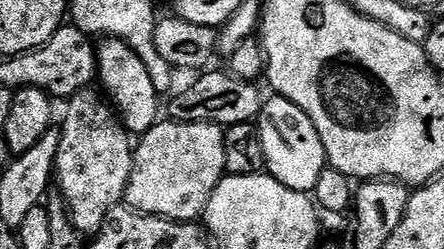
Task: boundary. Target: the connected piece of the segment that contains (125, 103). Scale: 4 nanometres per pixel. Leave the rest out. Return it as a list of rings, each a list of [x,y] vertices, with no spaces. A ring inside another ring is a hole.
[[[106,38],[96,46],[98,55],[97,81],[102,81],[101,89],[105,97],[112,103],[113,109],[122,120],[131,135],[141,136],[158,125],[158,101],[160,95],[156,84],[152,84],[152,76],[137,52],[123,38]]]

